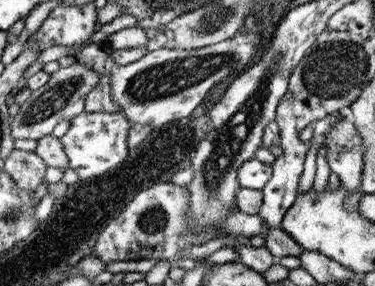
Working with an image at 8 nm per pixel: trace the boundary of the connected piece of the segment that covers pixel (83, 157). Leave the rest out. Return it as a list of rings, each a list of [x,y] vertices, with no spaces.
[[[82,111],[69,122],[68,130],[59,142],[66,155],[68,167],[76,172],[80,180],[104,174],[110,168],[118,166],[130,154],[131,151],[126,147],[130,124],[120,112]]]

